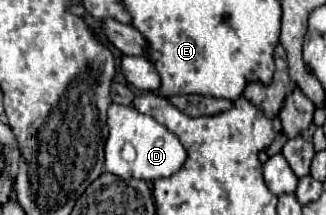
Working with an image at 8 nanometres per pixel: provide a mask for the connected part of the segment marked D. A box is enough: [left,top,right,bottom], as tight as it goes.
[106,105,186,181]

